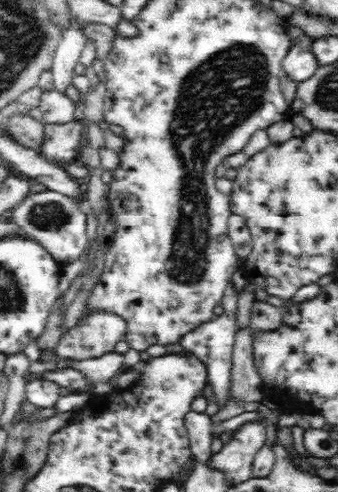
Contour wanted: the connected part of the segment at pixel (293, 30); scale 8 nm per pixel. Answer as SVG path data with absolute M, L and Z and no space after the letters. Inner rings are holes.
M285 25L289 35L289 52L282 60L282 69L295 82L309 80L320 67L312 51L312 40L299 26Z

